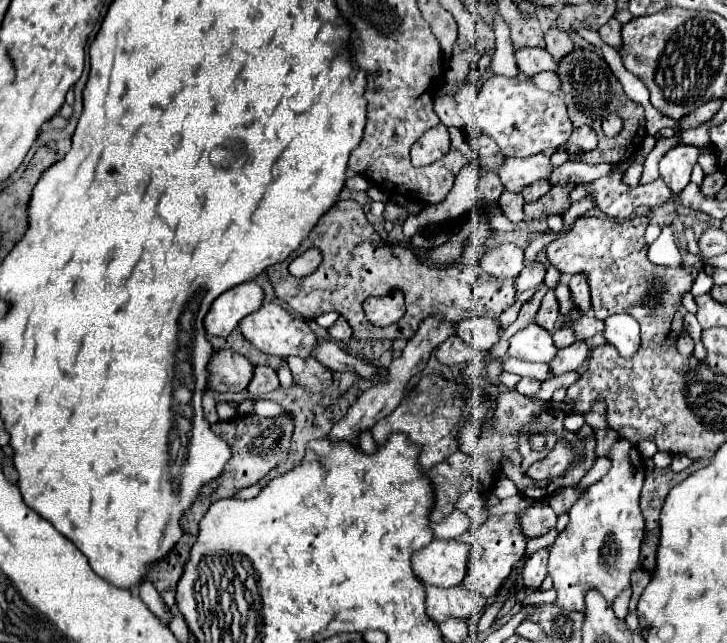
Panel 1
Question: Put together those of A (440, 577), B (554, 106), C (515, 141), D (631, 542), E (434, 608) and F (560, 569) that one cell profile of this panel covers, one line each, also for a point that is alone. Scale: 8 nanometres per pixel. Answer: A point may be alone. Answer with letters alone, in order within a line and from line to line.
A
B C
D F
E

